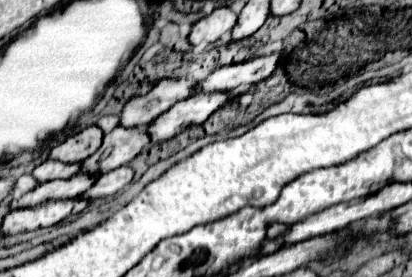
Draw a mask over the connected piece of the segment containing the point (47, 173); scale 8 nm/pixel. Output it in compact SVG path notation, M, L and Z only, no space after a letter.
M46 160L42 162L40 166L34 168L32 176L38 178L38 182L50 182L50 180L56 180L56 178L70 178L74 174L78 174L82 168L80 162L76 164L64 164L64 162L56 162L56 160Z

